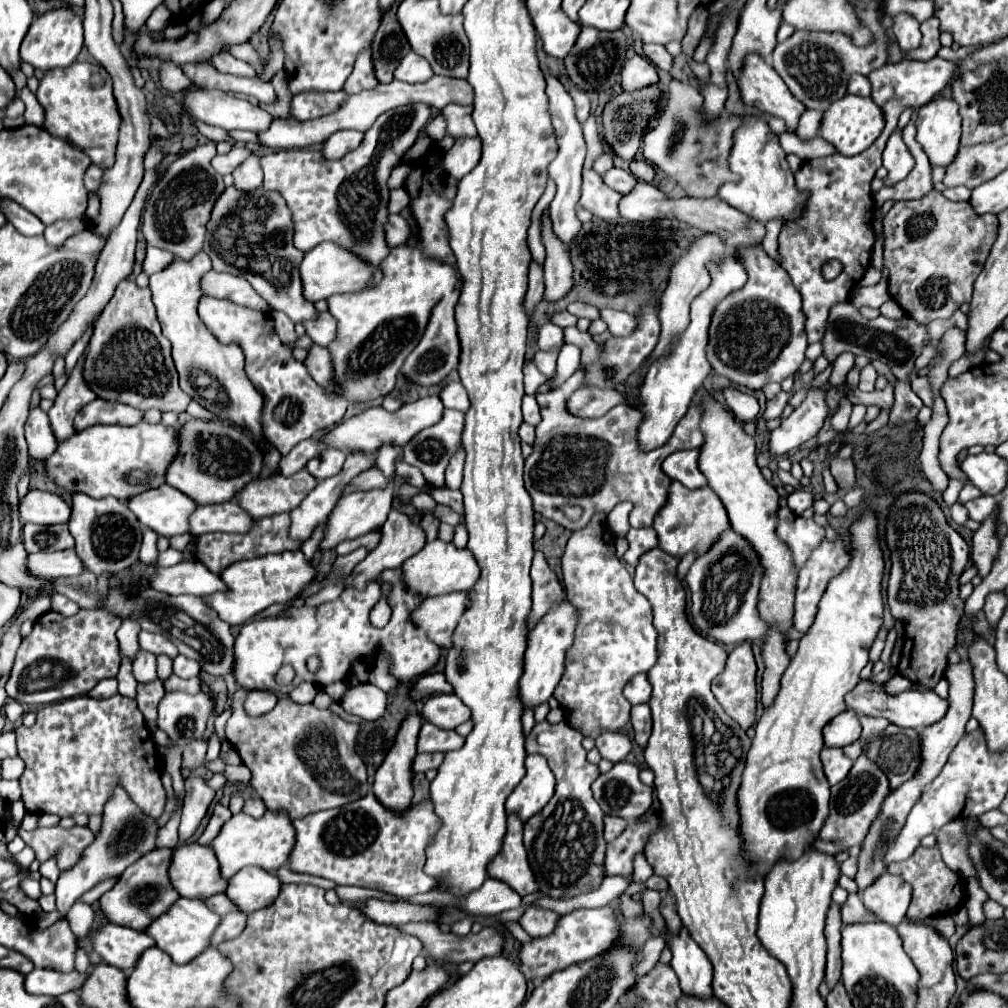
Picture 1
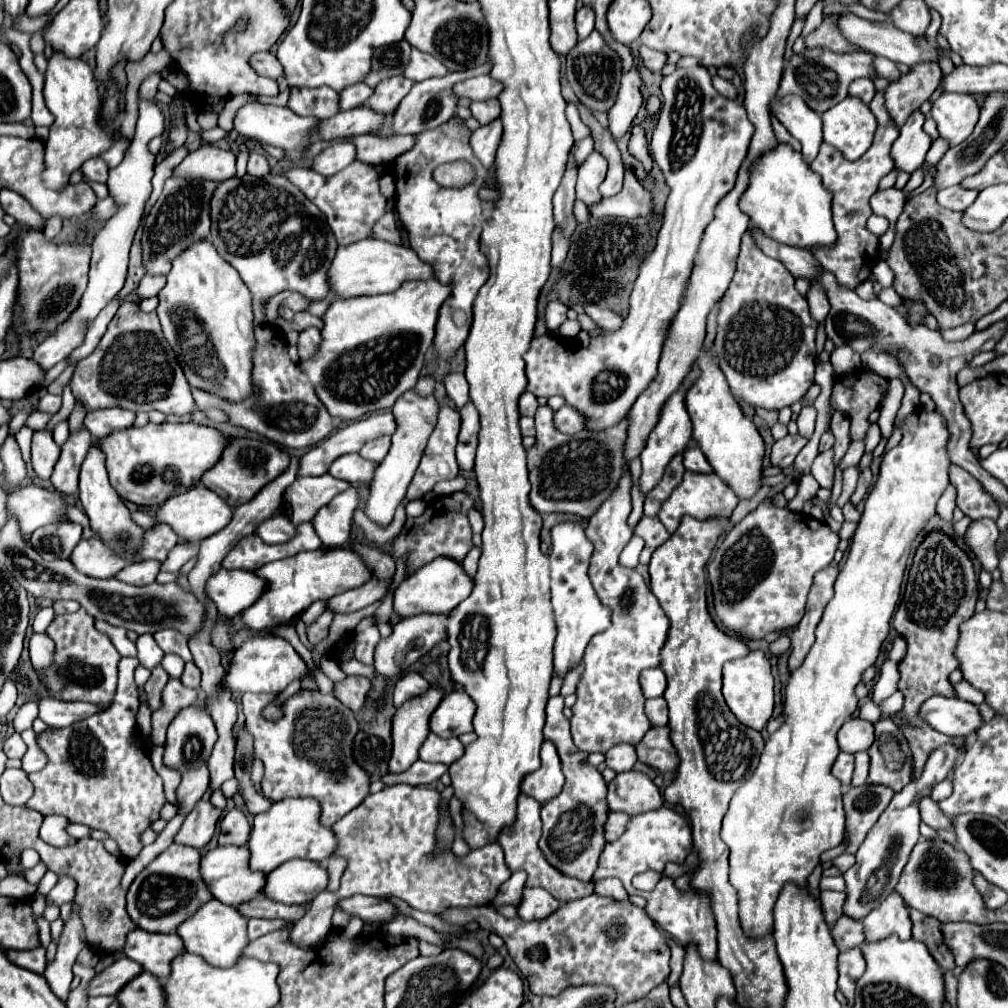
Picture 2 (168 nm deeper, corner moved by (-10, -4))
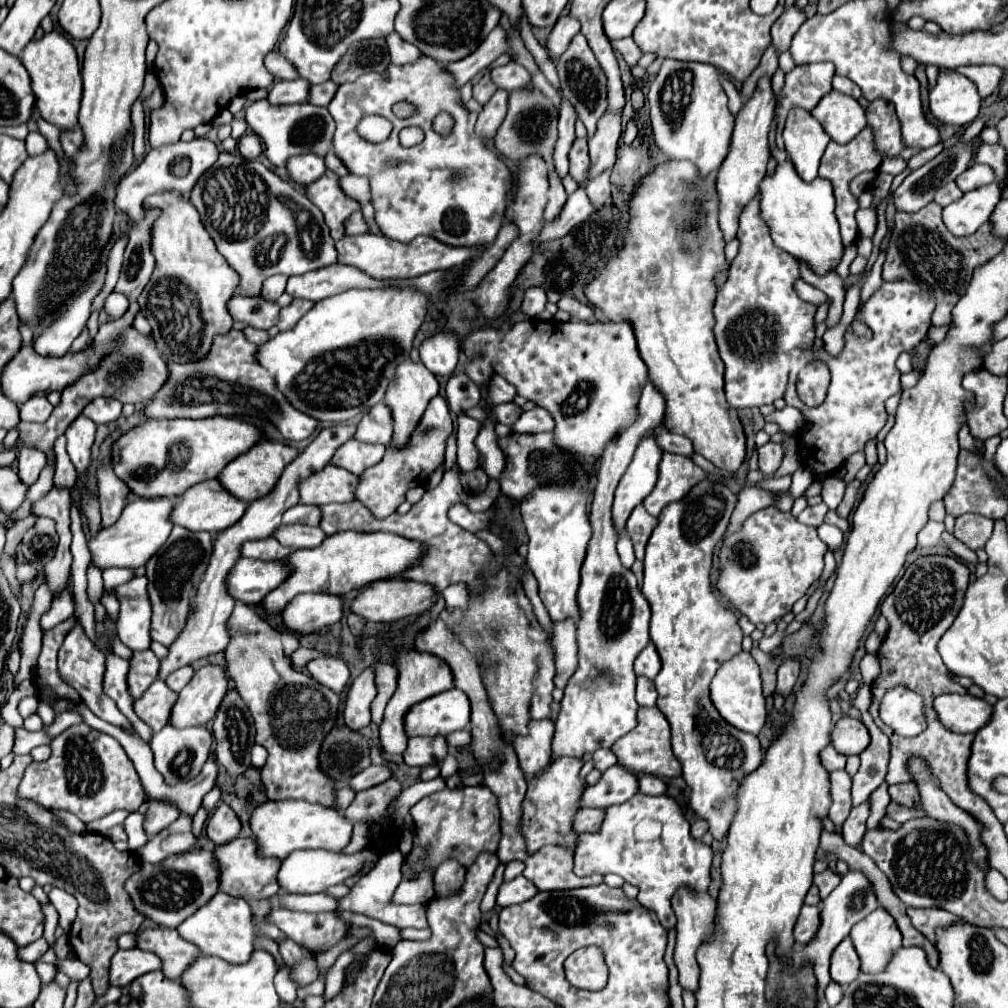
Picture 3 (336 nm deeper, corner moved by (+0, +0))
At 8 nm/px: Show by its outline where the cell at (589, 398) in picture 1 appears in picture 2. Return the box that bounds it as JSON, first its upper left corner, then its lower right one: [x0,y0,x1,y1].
[554,404,584,434]

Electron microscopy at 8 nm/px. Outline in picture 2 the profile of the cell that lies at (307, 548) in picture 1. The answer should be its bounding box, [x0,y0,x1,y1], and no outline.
[312,484,366,548]

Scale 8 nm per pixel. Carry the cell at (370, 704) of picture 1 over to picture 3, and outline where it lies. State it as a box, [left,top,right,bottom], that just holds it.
[306,658,350,692]

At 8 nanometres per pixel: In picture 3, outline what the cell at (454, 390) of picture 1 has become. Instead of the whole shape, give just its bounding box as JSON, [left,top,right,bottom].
[420,330,460,376]

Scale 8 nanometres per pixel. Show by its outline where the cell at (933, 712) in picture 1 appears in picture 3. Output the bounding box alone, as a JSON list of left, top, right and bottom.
[934,694,992,734]

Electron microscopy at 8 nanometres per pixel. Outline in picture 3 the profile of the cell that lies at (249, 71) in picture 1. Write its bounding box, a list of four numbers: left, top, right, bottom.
[264,50,298,80]

